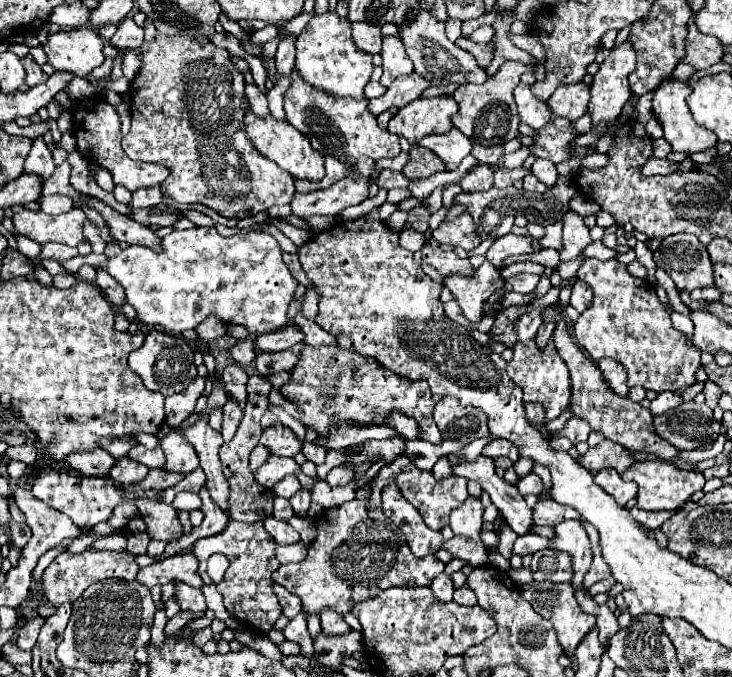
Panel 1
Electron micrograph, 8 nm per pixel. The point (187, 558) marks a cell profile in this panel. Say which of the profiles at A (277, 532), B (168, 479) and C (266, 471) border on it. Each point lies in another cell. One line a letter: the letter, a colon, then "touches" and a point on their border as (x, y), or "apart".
A: apart
B: apart
C: apart

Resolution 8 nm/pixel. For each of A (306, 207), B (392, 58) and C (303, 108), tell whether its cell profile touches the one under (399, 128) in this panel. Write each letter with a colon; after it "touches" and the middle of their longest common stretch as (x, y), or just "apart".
A: apart
B: apart
C: touches (392, 133)

